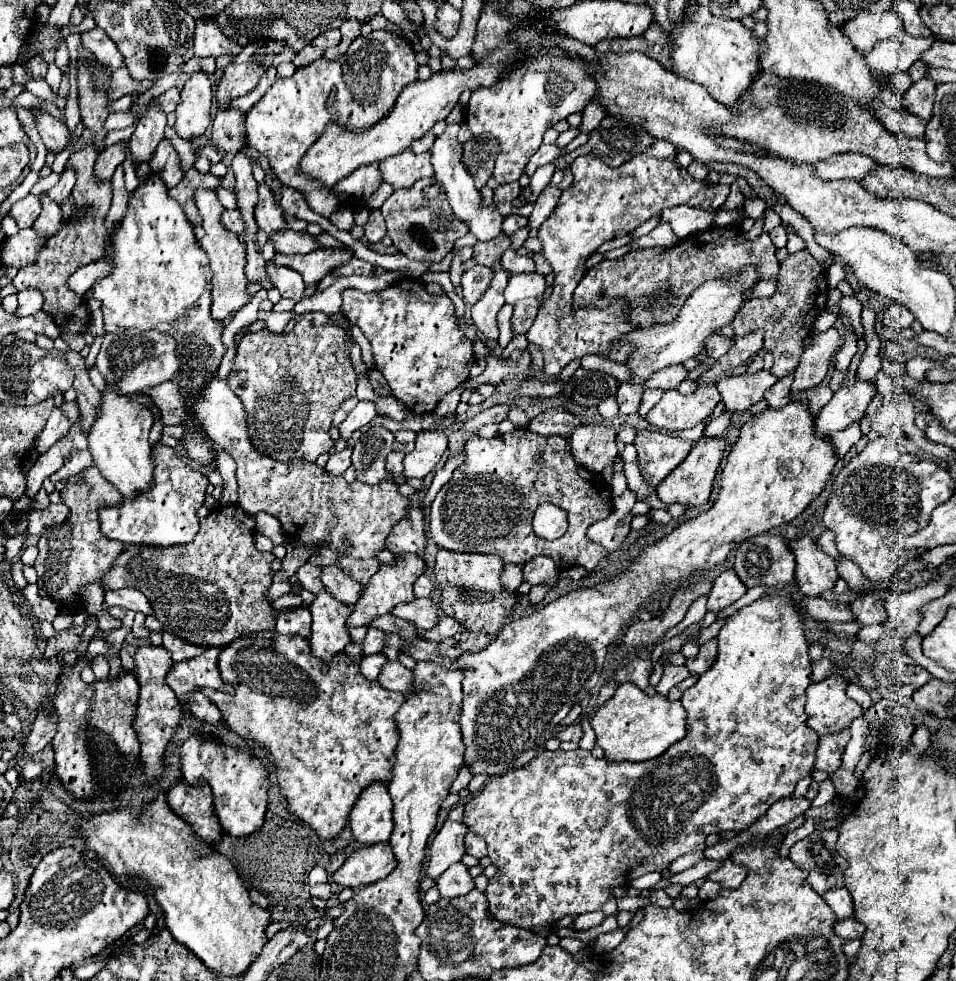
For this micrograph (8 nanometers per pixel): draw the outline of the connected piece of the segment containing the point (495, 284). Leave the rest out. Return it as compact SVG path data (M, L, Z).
M500 263L492 265L492 269L494 269L494 277L492 277L490 289L486 289L486 293L478 299L478 303L474 303L472 319L474 319L474 325L482 331L482 335L488 341L498 341L496 315L504 305L504 289L510 273L506 273L506 269L502 269Z

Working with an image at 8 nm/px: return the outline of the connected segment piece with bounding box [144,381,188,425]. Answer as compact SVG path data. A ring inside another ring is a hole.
M166 381L162 385L156 385L154 389L146 389L144 395L148 395L158 407L162 415L162 425L180 425L188 417L184 397L180 395L178 385L174 381Z

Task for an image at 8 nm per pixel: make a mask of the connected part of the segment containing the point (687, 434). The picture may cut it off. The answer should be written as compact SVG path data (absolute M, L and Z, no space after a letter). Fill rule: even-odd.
M700 423L700 425L696 425L696 427L690 429L690 431L676 431L676 433L672 433L672 437L680 437L680 439L686 439L686 441L690 441L690 443L696 443L696 441L704 435L704 425L706 425L706 423Z

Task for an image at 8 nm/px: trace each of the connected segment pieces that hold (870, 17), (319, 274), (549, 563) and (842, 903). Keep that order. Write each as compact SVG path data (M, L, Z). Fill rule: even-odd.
M890 11L862 13L842 27L842 33L850 39L858 53L868 53L878 41L890 39L900 31L898 15Z
M318 249L306 255L282 255L274 253L270 259L274 265L284 265L298 271L304 277L304 285L314 285L318 283L326 273L330 273L332 267L350 261L354 255L348 249Z
M534 557L524 565L524 579L530 585L546 585L554 589L558 585L558 571L550 557Z
M834 887L834 889L828 889L822 899L826 901L826 905L836 913L838 919L844 919L844 917L854 917L854 905L852 905L852 897L850 893L844 889L844 887Z

